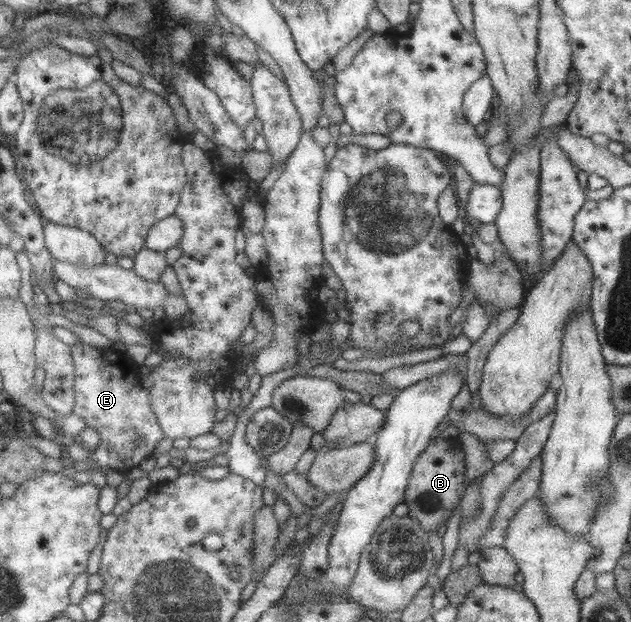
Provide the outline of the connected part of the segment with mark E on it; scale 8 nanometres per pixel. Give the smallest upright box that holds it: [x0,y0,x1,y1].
[71,339,166,473]

